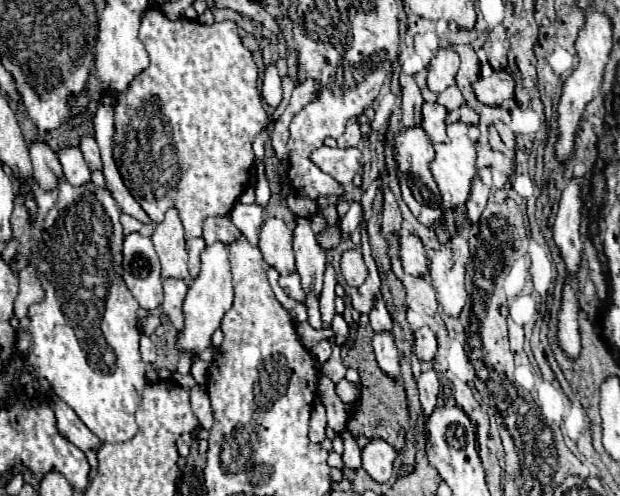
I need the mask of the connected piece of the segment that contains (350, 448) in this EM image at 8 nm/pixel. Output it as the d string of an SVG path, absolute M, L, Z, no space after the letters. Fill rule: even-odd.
M347 431L341 433L343 437L343 445L345 445L345 451L343 451L343 463L347 469L351 471L357 471L361 467L361 449L357 445L355 439L351 439L351 435L347 435Z

